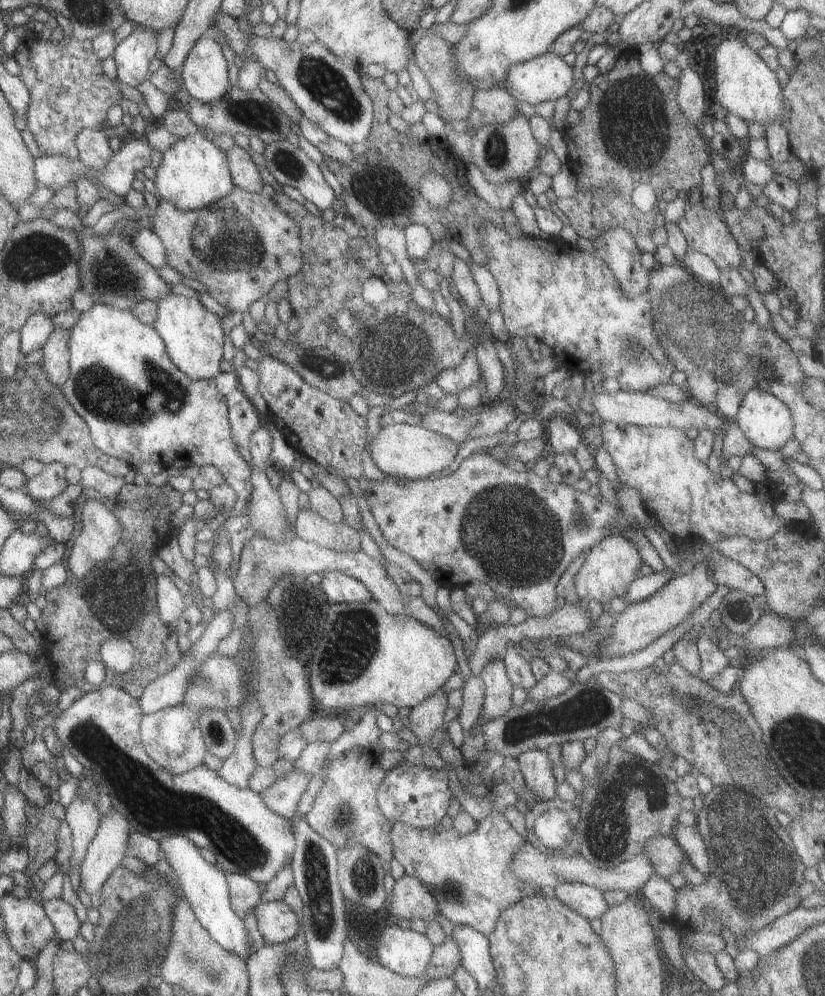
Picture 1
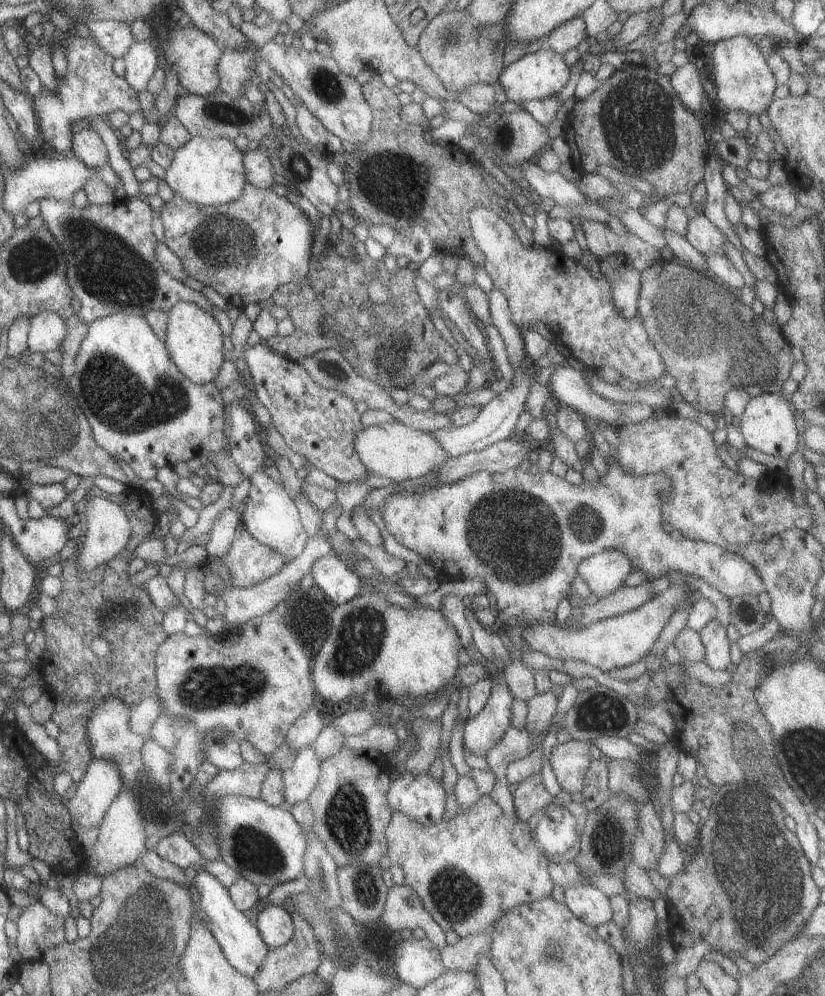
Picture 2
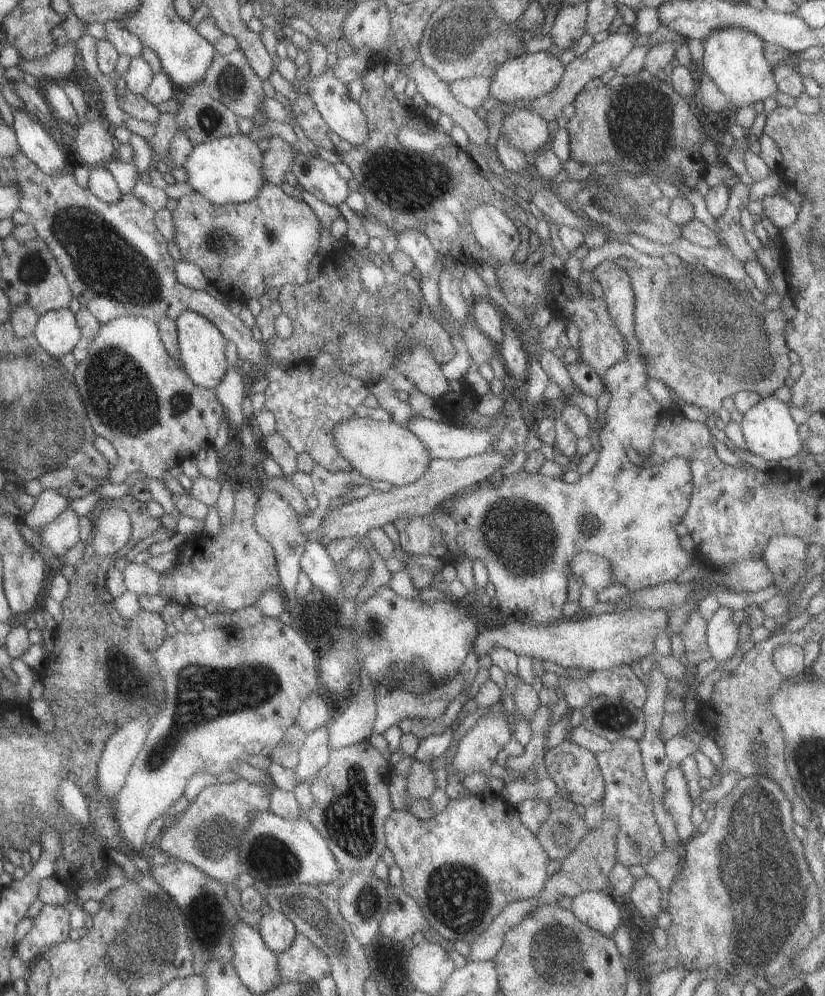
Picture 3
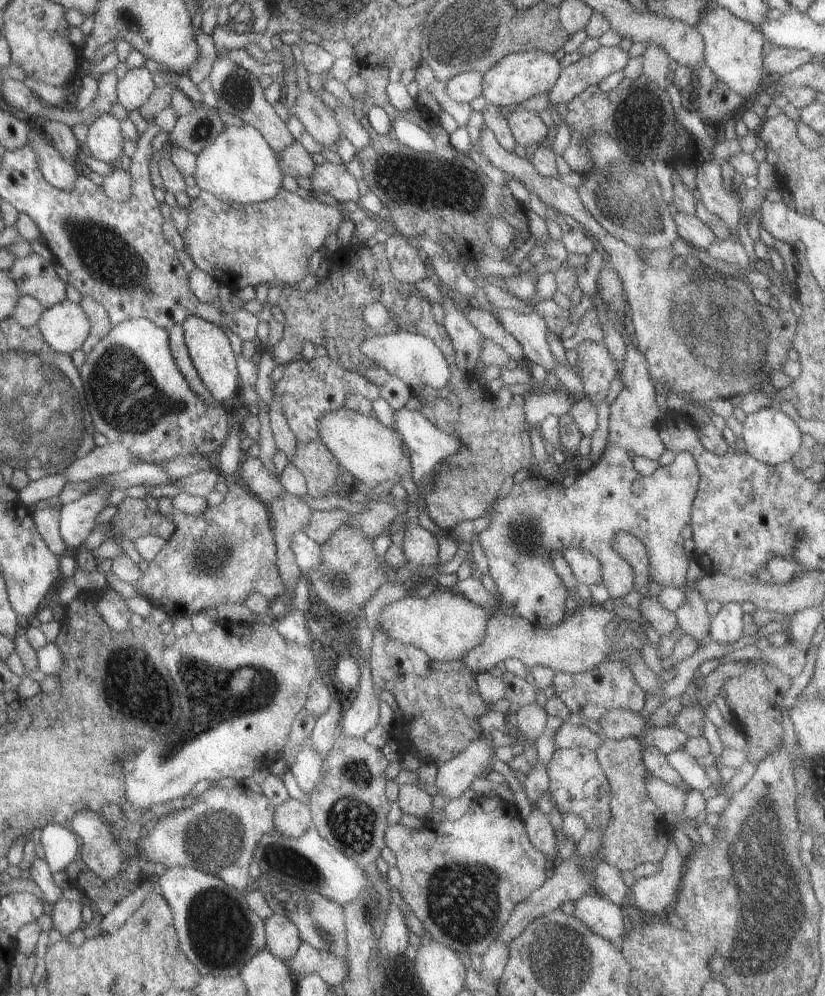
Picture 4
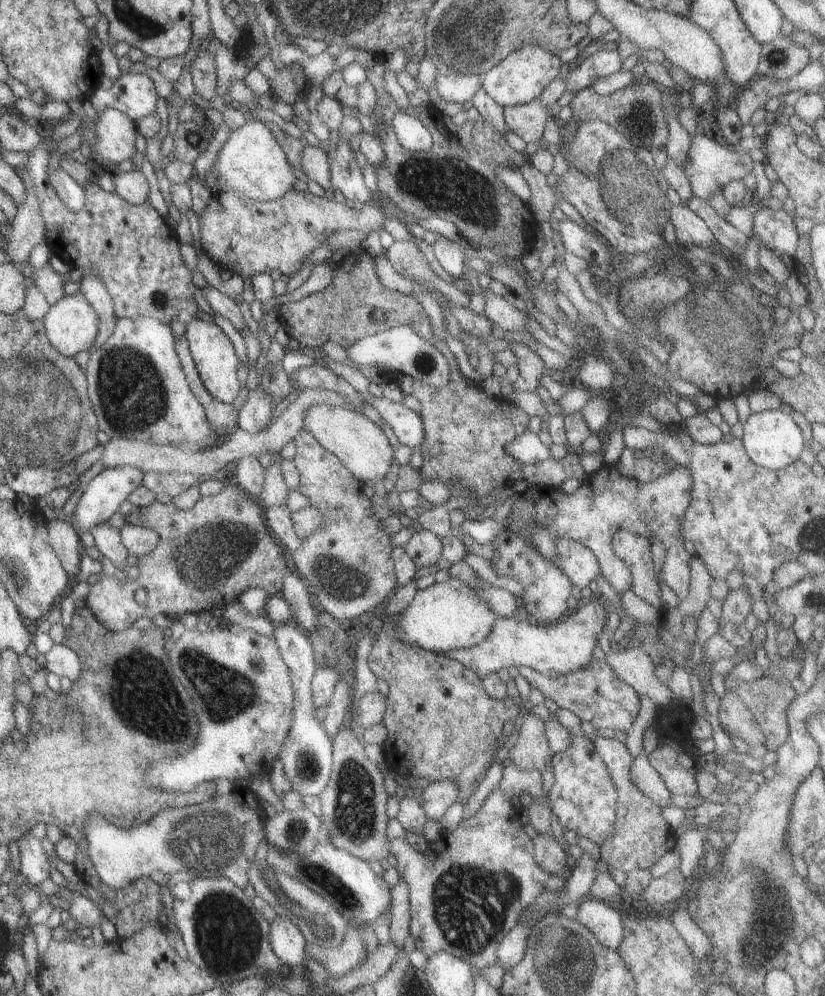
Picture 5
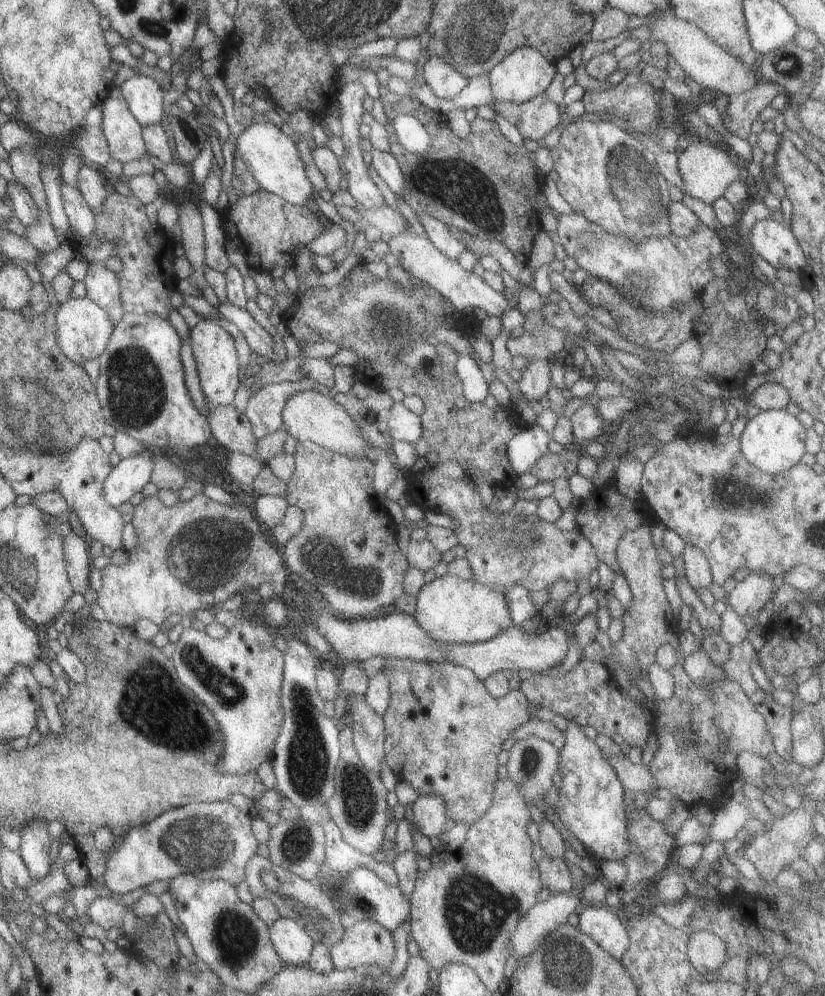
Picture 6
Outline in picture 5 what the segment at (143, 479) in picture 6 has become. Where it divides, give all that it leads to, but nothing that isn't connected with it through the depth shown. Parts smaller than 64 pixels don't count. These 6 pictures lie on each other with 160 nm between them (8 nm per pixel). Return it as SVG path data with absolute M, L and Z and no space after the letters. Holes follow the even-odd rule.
M121 466L103 469L95 478L91 478L83 494L81 494L74 510L67 515L67 524L75 530L75 534L89 532L91 528L106 522L137 486L141 485L143 472L131 466Z

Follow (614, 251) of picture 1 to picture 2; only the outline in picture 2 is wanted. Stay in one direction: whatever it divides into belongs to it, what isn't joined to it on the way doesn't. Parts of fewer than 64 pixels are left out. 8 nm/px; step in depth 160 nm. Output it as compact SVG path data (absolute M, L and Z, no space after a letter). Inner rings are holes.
M617 253L604 256L598 260L598 265L600 276L610 286L610 297L615 312L624 319L635 316L640 272L631 266L631 258Z

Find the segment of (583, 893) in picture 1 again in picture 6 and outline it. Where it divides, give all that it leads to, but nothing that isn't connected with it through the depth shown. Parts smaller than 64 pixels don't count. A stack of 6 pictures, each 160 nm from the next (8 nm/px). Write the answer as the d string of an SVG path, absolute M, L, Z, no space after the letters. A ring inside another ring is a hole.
M605 904L585 905L578 917L576 928L580 932L612 958L619 960L623 956L628 946L628 937L613 909Z

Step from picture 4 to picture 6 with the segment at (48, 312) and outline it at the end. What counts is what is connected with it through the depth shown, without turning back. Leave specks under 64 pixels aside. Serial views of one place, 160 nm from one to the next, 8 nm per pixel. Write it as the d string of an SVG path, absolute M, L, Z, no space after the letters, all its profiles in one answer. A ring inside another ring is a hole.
M68 297L54 310L53 316L55 344L65 358L78 366L83 366L87 360L97 359L97 356L103 352L114 328L114 324L111 324L107 314L86 297Z

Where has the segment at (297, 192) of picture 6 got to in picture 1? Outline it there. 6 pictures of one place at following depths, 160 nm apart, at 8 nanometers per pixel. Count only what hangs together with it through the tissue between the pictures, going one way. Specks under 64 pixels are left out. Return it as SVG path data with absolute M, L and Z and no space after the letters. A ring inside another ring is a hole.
M201 132L175 140L162 153L153 182L157 198L182 211L197 210L213 204L235 187L231 182L225 151L205 139Z

